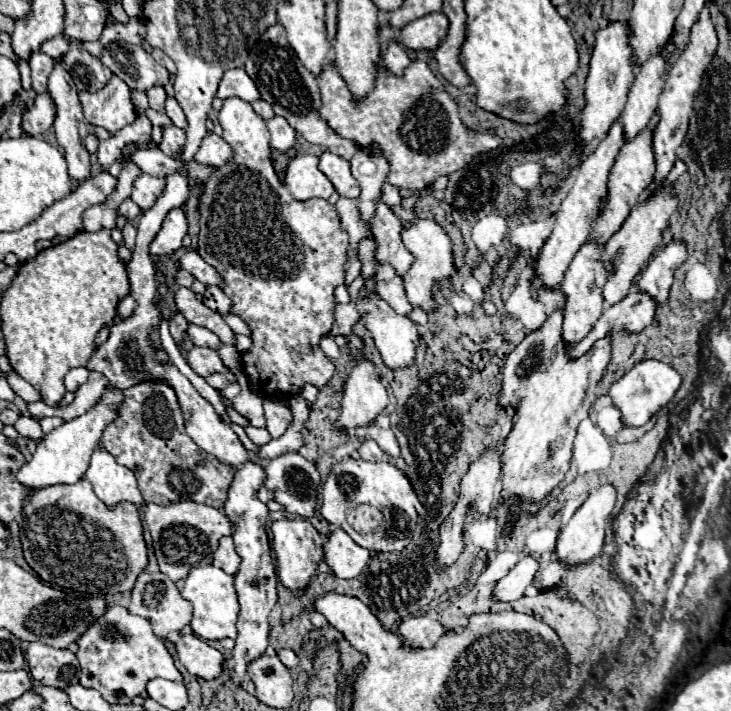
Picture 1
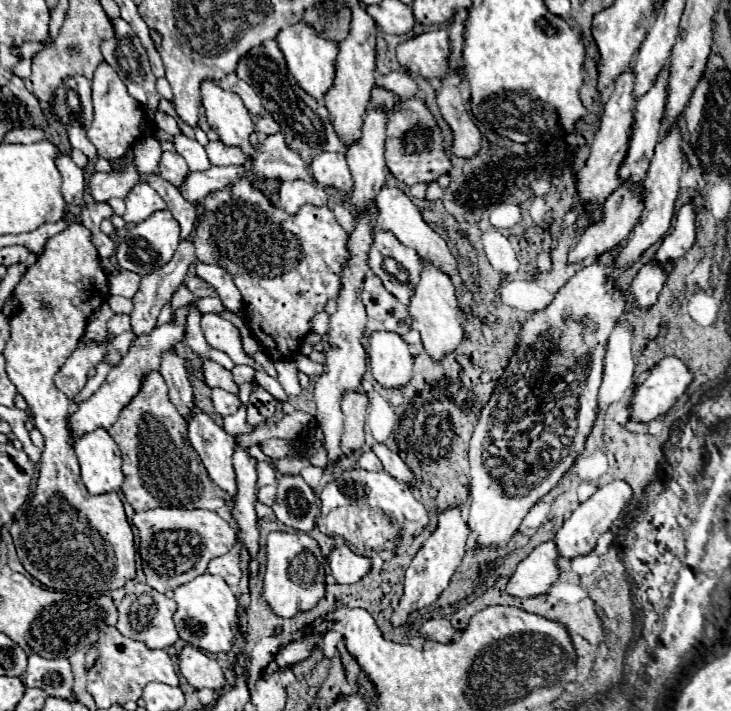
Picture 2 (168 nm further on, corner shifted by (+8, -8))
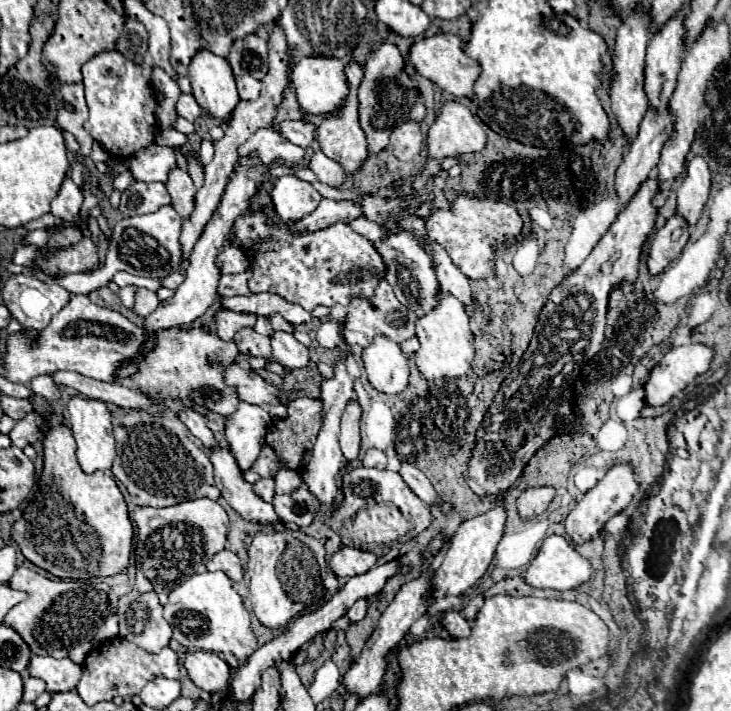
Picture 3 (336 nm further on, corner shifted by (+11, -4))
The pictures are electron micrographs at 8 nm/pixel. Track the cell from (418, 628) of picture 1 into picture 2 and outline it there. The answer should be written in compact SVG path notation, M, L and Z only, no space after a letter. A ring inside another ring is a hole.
M428 620L428 622L424 622L422 626L420 626L420 632L426 636L426 638L430 638L430 640L436 640L436 642L442 642L442 644L446 644L446 642L450 642L456 634L458 634L458 630L448 622L448 620Z

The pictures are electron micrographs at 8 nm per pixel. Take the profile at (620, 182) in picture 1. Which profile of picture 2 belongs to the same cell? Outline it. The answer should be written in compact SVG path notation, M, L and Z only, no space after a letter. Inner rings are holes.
M662 66L662 70L658 72L652 88L638 98L636 104L636 122L634 122L634 130L632 130L632 138L630 138L630 148L628 154L624 158L624 164L620 168L620 178L624 180L636 180L636 184L646 176L648 172L648 164L654 156L654 146L660 140L660 130L662 130L662 120L664 120L664 108L666 108L666 96L668 96L668 66Z

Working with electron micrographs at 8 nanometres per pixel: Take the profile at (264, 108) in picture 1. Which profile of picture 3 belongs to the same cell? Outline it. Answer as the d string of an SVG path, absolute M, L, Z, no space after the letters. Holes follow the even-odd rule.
M301 120L281 122L279 124L279 134L283 138L287 138L289 142L301 146L301 148L307 148L315 138L315 124L301 124Z

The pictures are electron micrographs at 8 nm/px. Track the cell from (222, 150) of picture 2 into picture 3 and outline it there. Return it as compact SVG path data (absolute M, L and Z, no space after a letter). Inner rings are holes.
M261 128L257 130L253 136L249 136L239 148L237 148L241 158L247 158L251 154L257 154L257 158L267 166L275 160L285 160L285 162L299 162L305 154L305 150L301 146L291 144L289 140L285 140L279 132L271 130L271 128Z

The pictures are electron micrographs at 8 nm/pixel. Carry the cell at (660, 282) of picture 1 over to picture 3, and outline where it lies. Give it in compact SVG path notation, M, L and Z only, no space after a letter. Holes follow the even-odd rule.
M695 156L687 164L687 176L677 190L677 216L681 216L689 226L697 224L709 196L709 186L709 168L701 156Z

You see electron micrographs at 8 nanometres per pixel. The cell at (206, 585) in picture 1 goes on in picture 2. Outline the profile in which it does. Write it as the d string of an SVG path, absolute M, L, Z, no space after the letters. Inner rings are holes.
M212 574L196 576L192 582L182 584L174 590L174 600L178 604L174 612L174 624L184 642L212 654L232 650L234 632L238 624L238 602L224 578Z

